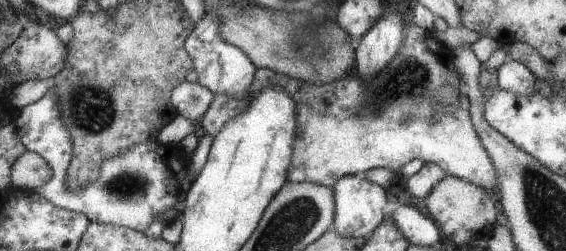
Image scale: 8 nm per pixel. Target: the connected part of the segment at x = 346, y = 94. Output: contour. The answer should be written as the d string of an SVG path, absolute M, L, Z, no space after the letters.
M411 24L403 40L403 48L390 60L390 63L369 83L361 81L357 72L351 71L341 79L326 85L308 85L306 82L292 80L287 75L257 68L252 82L253 93L267 87L280 87L289 92L294 100L297 116L296 137L293 144L290 166L286 170L287 183L313 183L332 187L345 175L366 175L371 169L386 168L399 171L413 159L421 159L440 166L446 175L453 175L481 187L487 193L496 193L499 180L495 164L488 152L480 144L480 138L470 121L469 100L460 94L457 113L445 115L435 124L430 124L434 111L432 94L442 85L451 85L458 90L459 75L454 69L452 50L441 45L430 32Z

